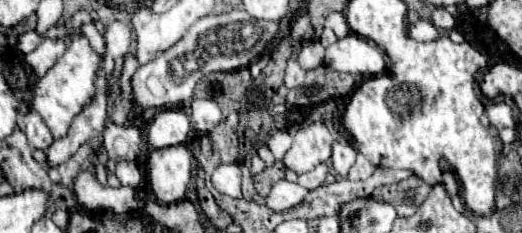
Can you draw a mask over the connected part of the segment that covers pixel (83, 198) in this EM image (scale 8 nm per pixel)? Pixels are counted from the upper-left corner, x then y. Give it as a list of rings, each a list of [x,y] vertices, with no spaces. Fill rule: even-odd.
[[[83,170],[75,182],[73,182],[73,192],[77,202],[85,210],[111,210],[115,214],[127,214],[137,210],[137,192],[133,188],[111,188],[103,186],[93,170]]]

